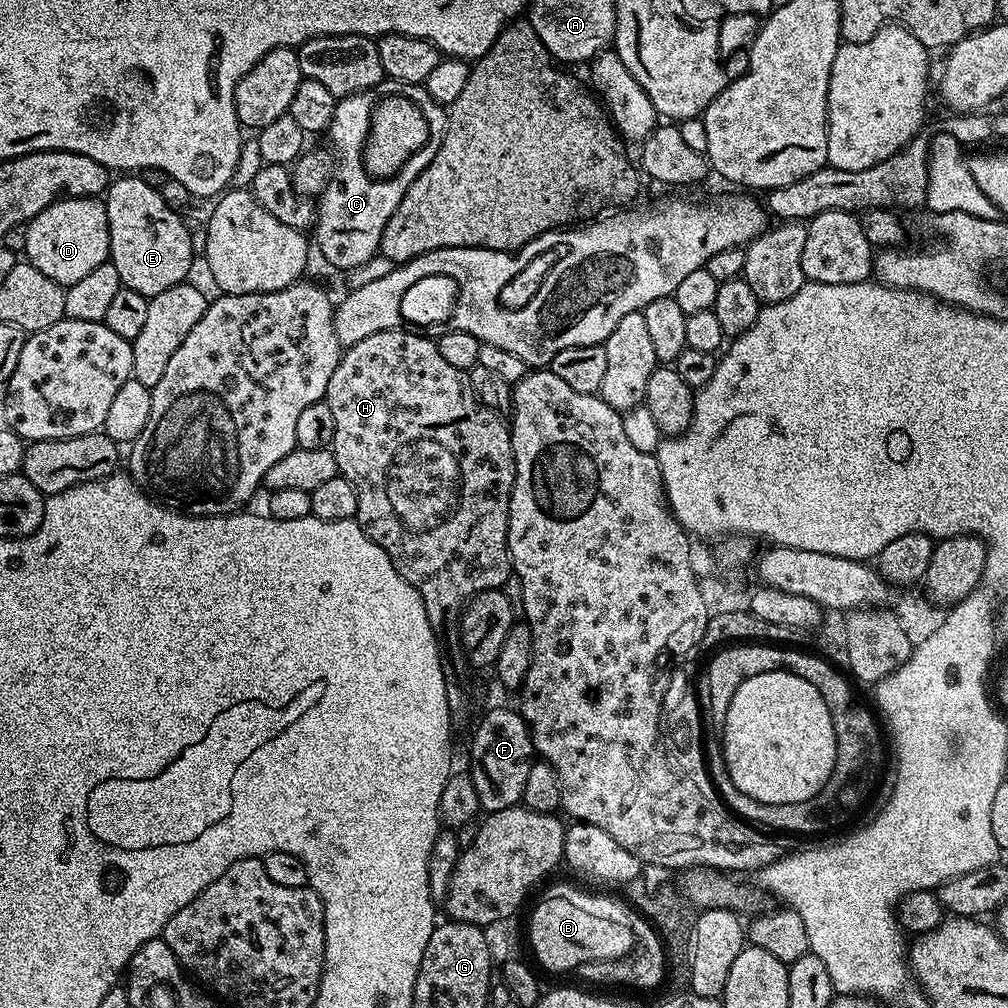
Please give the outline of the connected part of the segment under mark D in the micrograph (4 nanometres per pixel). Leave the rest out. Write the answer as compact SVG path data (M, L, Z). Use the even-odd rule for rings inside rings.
M83 196L59 200L26 225L26 246L23 255L46 278L62 285L79 282L90 270L109 263L110 230L108 229L108 206L103 199Z

